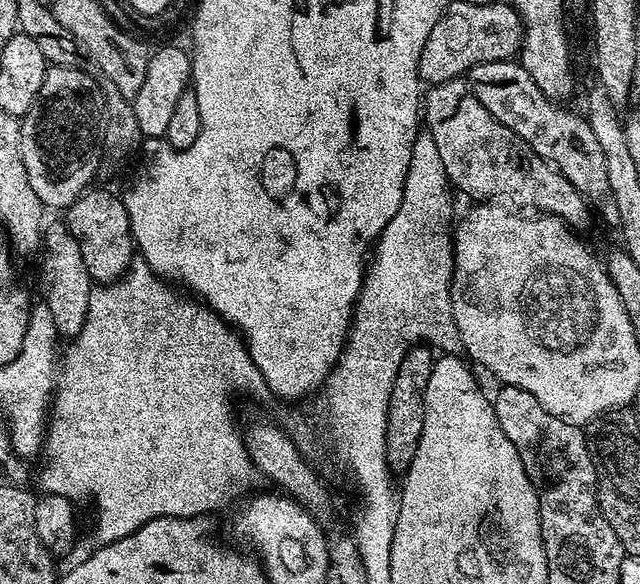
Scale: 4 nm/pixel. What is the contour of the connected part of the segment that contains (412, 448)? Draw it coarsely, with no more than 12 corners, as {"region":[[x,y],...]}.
{"region":[[415,344],[388,398],[386,459],[405,472],[424,432],[436,354]]}

